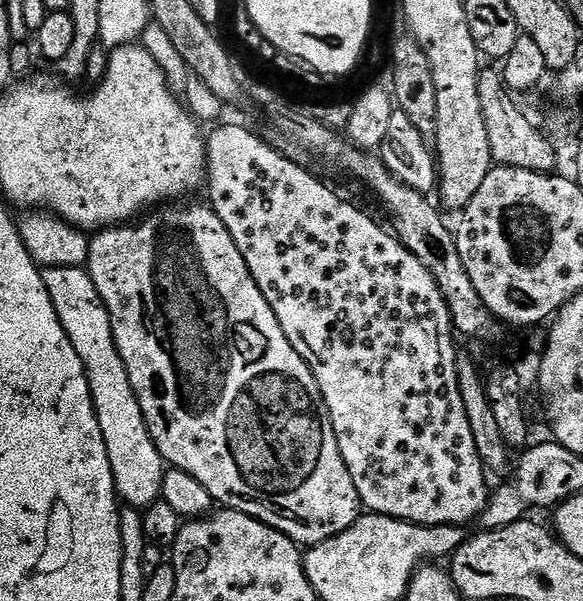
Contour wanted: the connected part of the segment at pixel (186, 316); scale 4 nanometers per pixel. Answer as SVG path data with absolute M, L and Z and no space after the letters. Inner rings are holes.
M169 204L164 208L154 209L132 224L102 228L89 240L87 269L91 280L95 280L95 288L99 288L99 296L105 301L105 307L111 316L115 344L119 348L119 356L123 356L127 376L131 376L131 388L135 388L139 408L143 408L151 440L155 440L155 448L159 448L166 463L172 469L191 472L191 476L195 476L195 480L199 480L199 484L207 488L214 503L259 519L263 524L286 534L298 546L308 548L331 536L339 536L339 532L347 532L347 528L355 524L363 507L361 498L355 492L355 480L351 480L351 472L347 472L347 464L343 464L343 456L335 440L335 428L329 419L323 392L319 392L319 384L303 356L299 356L299 352L291 348L291 340L287 340L279 320L275 320L275 312L271 312L271 304L267 304L263 292L259 292L259 284L255 284L223 220L219 220L217 213L208 204L179 205L183 204Z

